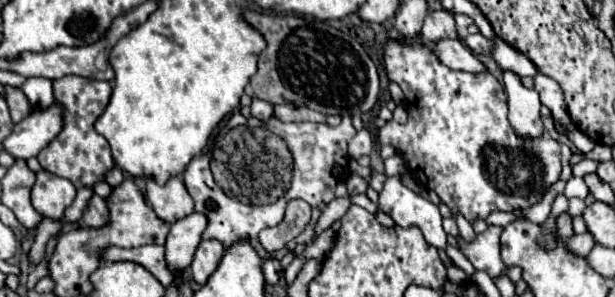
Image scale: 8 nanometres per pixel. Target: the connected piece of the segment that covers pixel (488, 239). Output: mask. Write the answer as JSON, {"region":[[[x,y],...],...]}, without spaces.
{"region":[[[488,227],[484,233],[478,233],[472,241],[464,241],[462,237],[458,237],[458,247],[474,265],[474,269],[482,269],[492,277],[500,275],[506,269],[500,257],[500,233],[502,227]]]}

